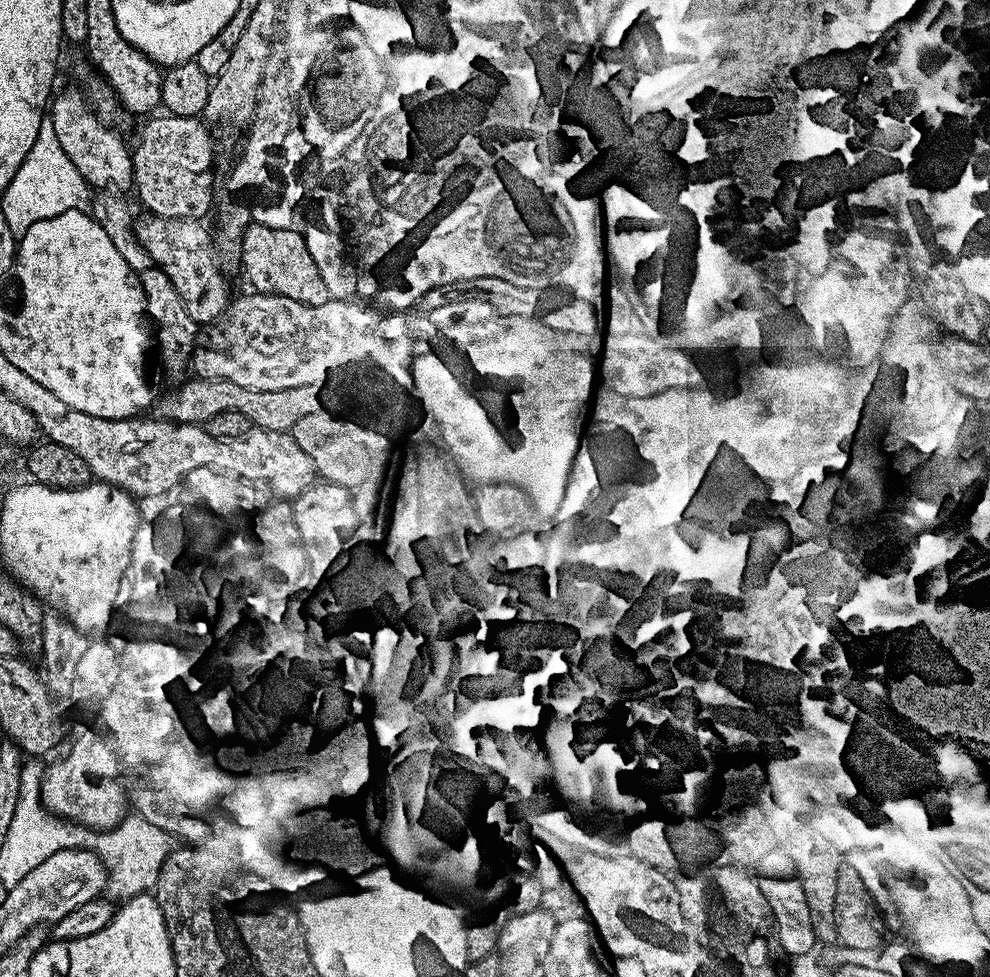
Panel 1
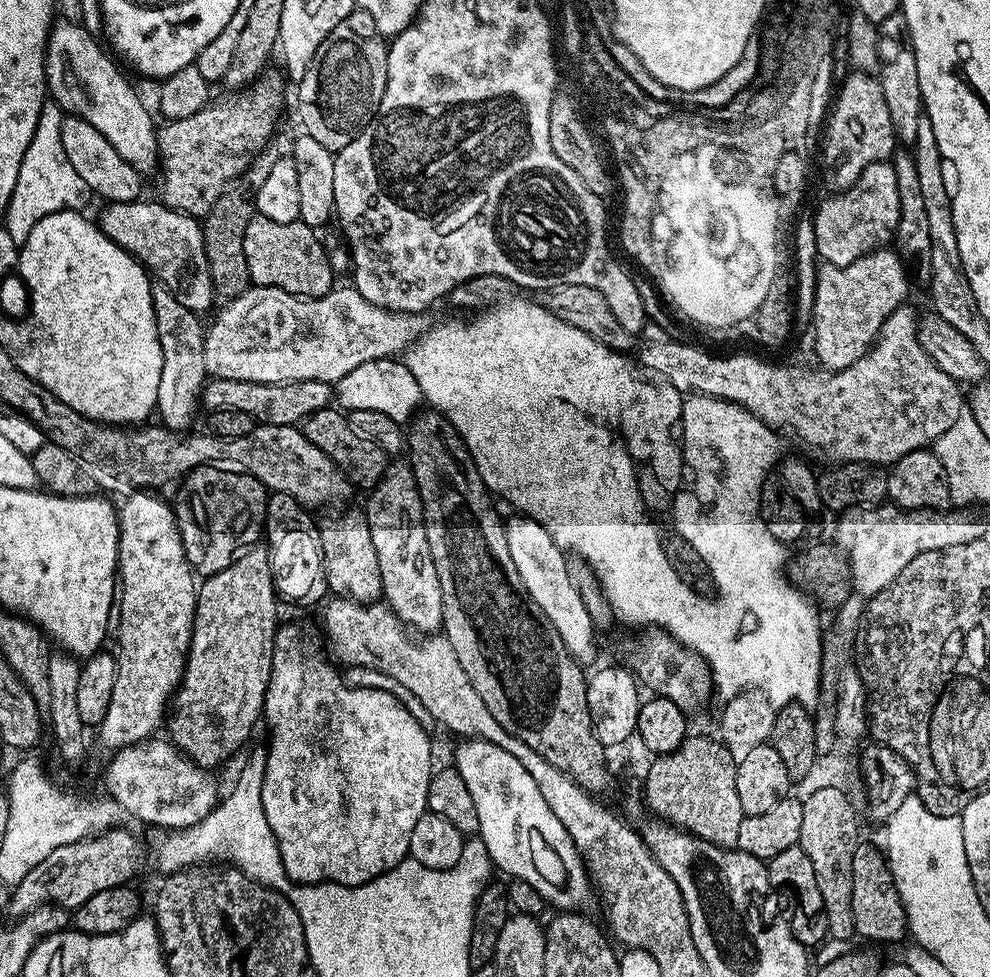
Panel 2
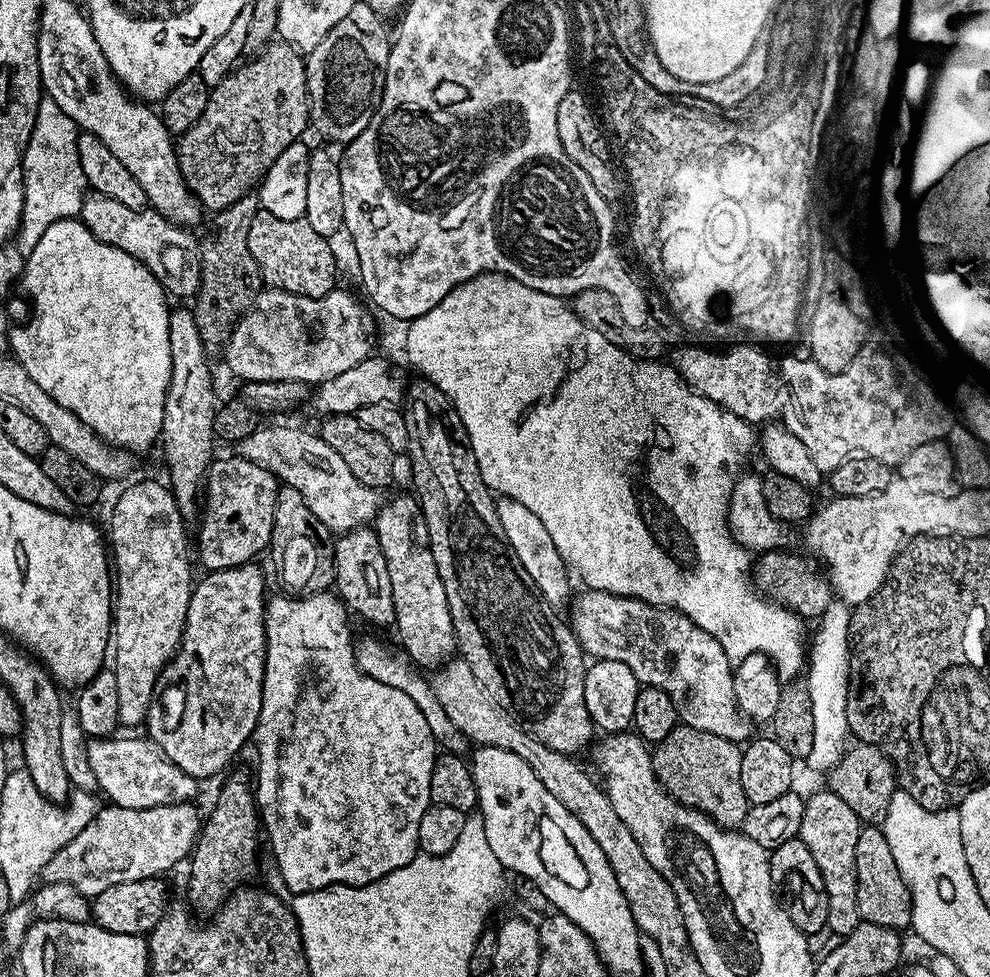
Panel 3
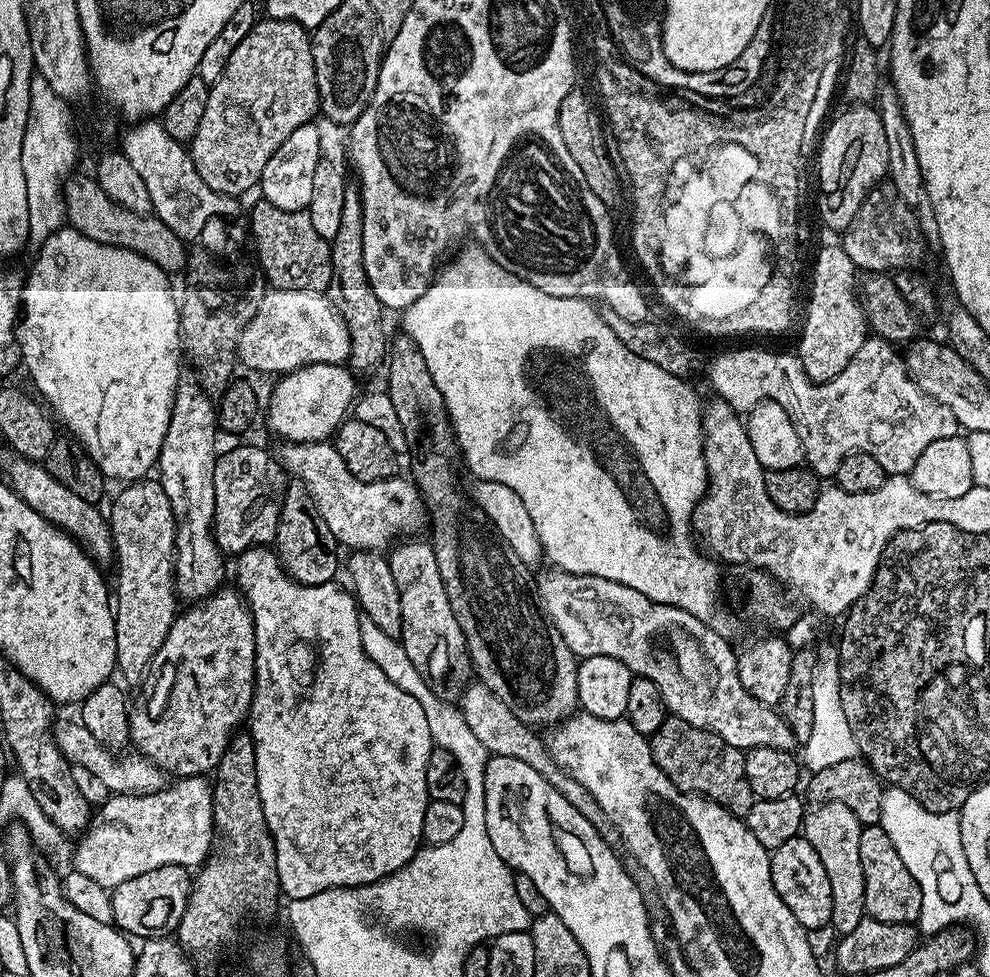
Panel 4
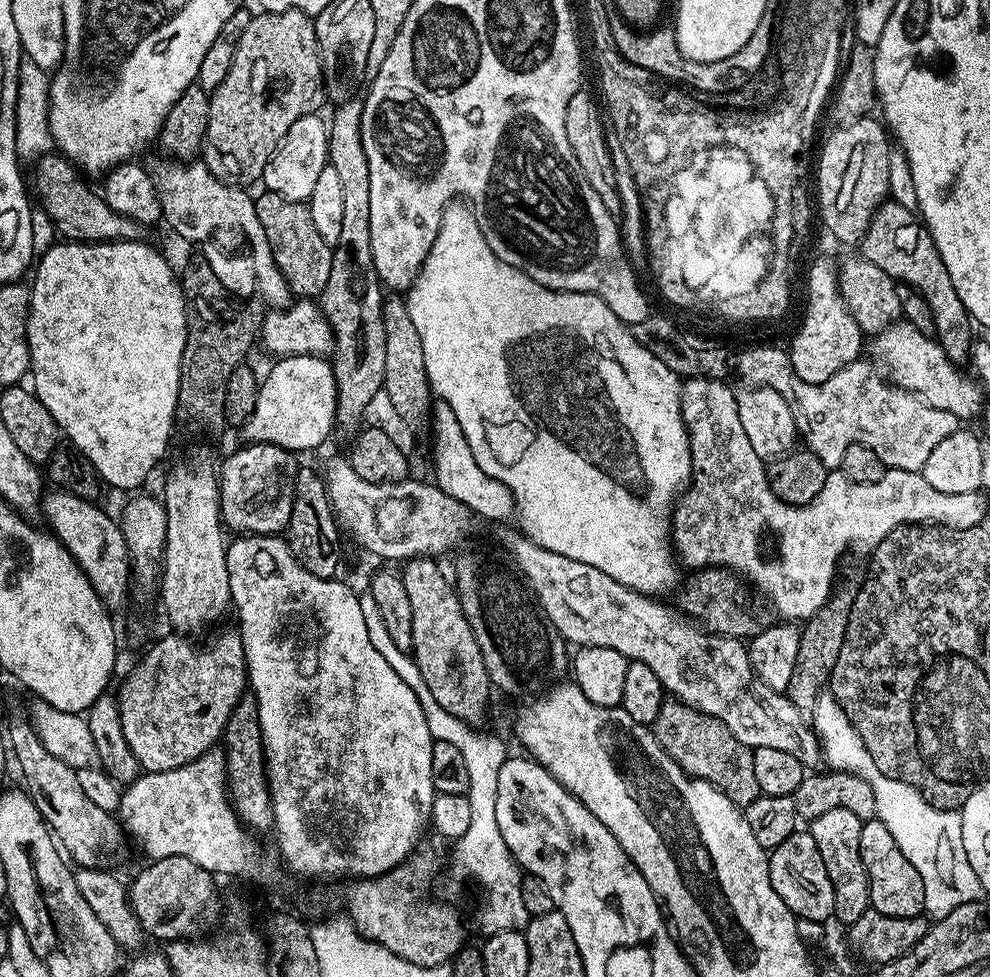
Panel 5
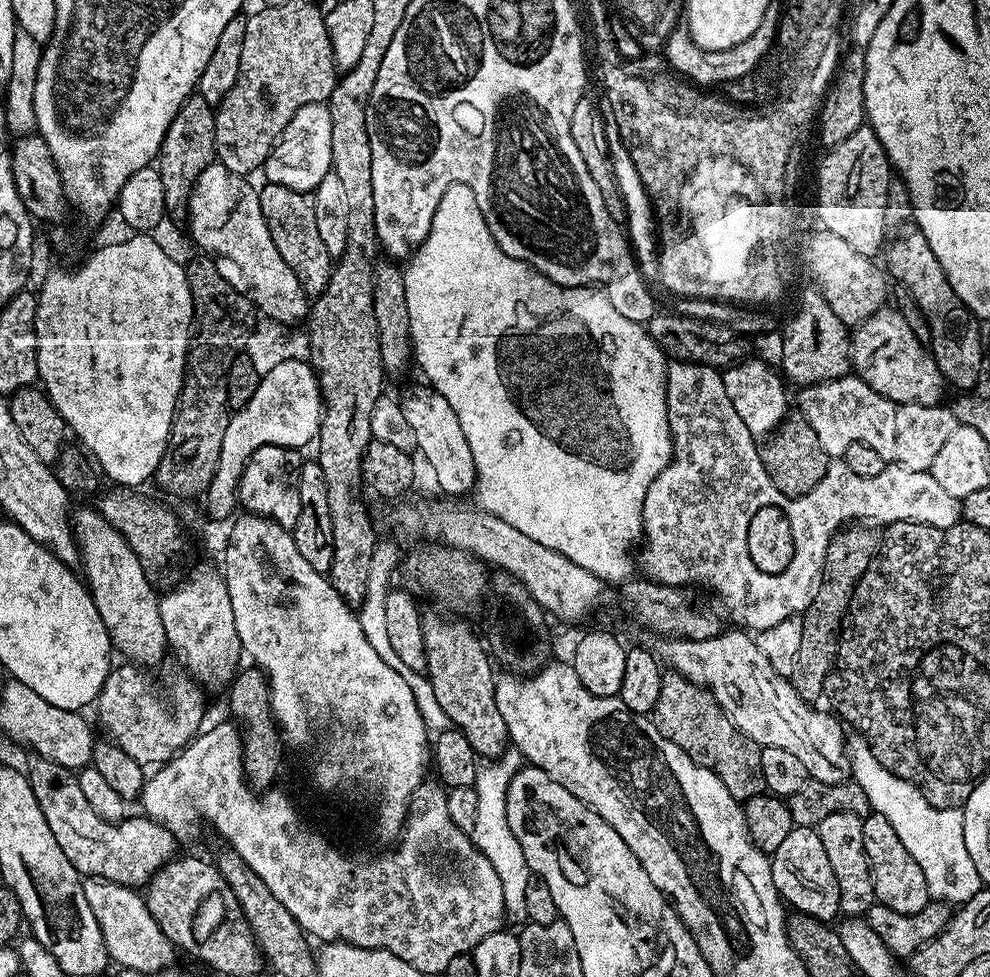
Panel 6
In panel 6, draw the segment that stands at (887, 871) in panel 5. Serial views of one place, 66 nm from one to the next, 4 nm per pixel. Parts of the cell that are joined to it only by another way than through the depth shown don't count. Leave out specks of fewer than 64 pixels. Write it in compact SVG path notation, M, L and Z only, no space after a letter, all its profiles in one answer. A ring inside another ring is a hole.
M872 812L863 817L862 846L866 846L866 858L872 867L874 894L879 903L890 906L898 914L918 914L918 910L930 903L926 874L922 874L922 866L914 862L910 850L902 846L902 838L894 831L894 826L882 818L882 814Z

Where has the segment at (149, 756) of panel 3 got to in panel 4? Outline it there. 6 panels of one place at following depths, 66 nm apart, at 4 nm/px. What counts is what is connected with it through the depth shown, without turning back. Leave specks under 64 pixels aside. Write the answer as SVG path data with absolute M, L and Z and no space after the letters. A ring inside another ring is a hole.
M57 723L54 735L56 744L69 763L86 766L86 770L93 772L108 787L109 793L141 796L151 792L161 792L166 787L166 773L153 760L148 760L139 754L131 754L132 756L113 754L106 746L102 746L102 742L98 742L98 738L94 738L94 734L90 734L90 730L86 730L86 726L82 723Z

